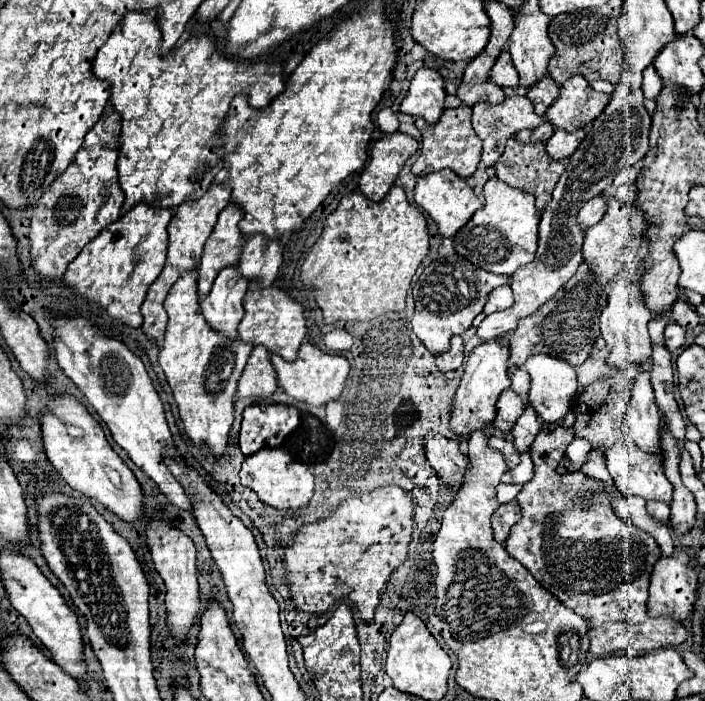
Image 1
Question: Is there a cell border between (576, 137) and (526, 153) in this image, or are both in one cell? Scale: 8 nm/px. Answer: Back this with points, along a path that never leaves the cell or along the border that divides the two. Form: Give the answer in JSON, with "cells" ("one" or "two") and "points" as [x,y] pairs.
{"cells":"two","points":[[546,143],[547,152],[549,153],[549,156],[551,158],[560,160],[566,157],[570,157]]}

